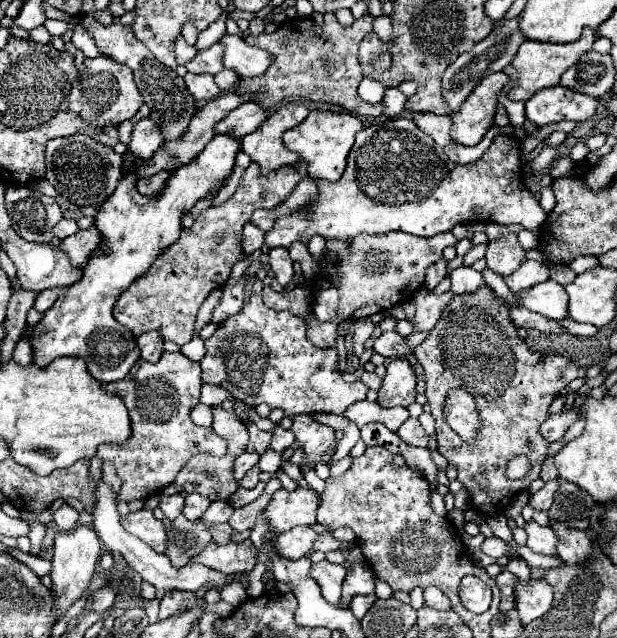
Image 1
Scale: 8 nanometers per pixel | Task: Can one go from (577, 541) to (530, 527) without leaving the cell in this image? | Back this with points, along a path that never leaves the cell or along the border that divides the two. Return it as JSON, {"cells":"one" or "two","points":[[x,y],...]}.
{"cells":"two","points":[[549,526],[551,526],[552,529],[554,529],[556,534],[556,555]]}

